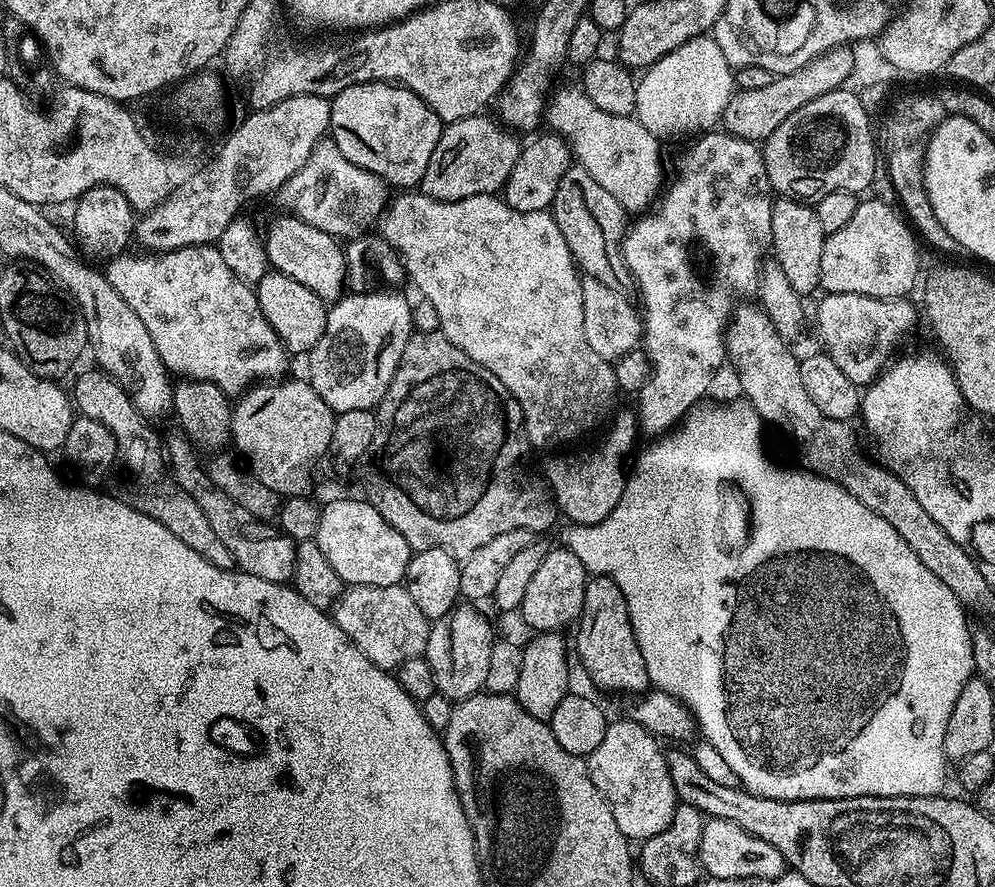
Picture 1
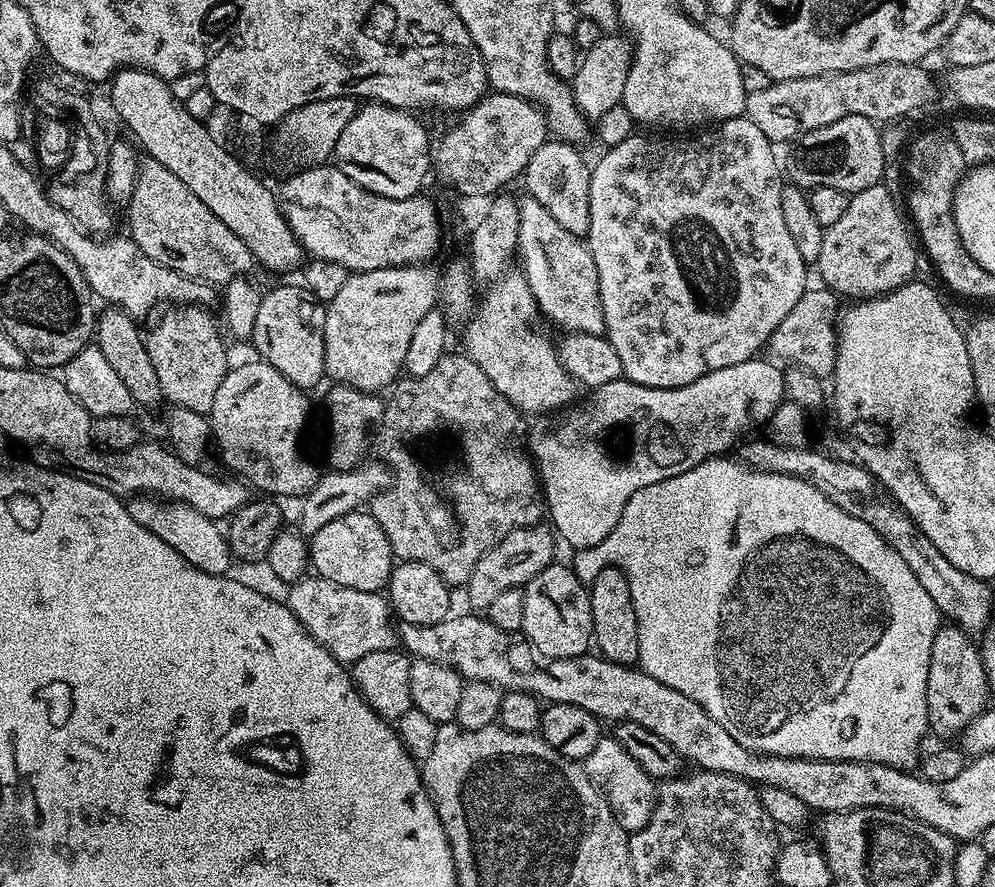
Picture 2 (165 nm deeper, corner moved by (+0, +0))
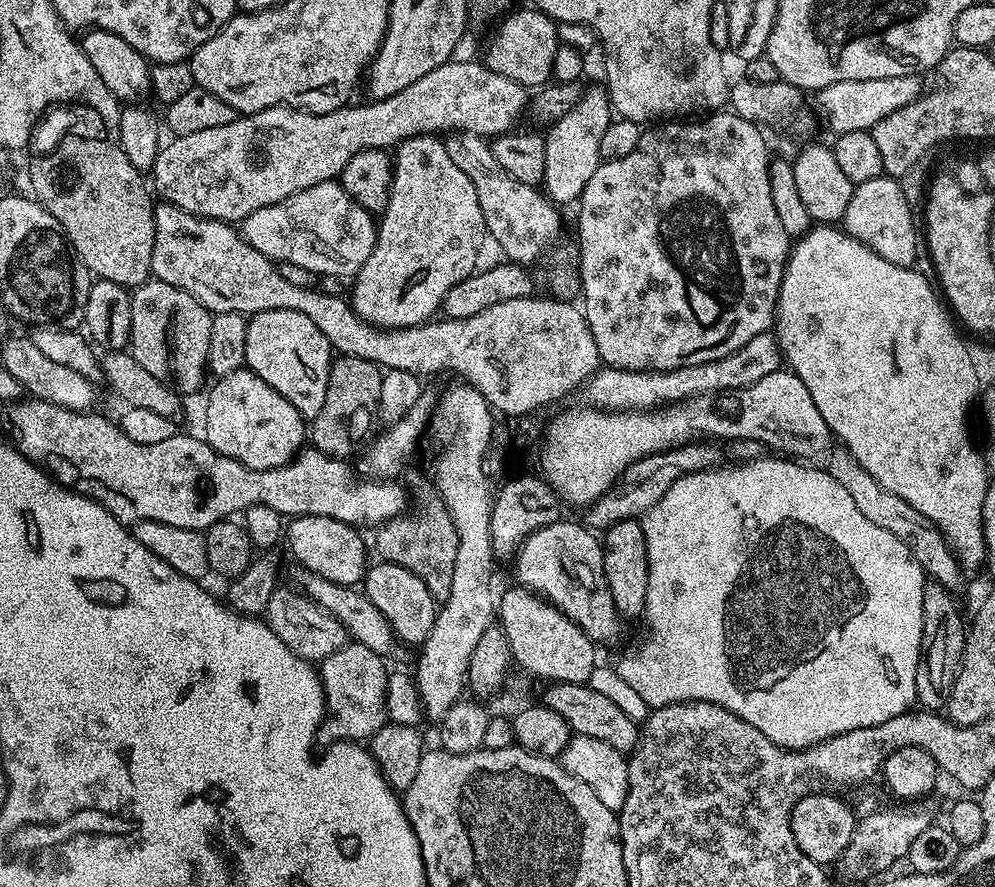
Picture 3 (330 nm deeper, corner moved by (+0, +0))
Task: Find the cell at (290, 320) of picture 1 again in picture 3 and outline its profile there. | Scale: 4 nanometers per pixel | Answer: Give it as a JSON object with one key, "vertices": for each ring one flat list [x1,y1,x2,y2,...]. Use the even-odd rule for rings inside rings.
{"vertices":[[266,310,255,313,248,320,246,330,246,354,244,362,266,386,274,386,294,410,312,421,322,410,322,402,326,402,326,386,330,378,334,353,330,342,326,342,326,334,306,318,306,314,298,314,298,310]]}

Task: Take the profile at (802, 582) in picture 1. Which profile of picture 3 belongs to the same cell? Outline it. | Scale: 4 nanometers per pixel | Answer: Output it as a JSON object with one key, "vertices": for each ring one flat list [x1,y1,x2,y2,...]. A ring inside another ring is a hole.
{"vertices":[[761,458,747,462,736,462,732,464,734,465,733,468,721,466,709,472,699,472,698,474,690,474,686,478,678,478,678,482,674,482,670,486,670,490,666,490,666,494,662,494,662,502,658,502,649,512,644,513,642,523,646,534,648,581,646,582,646,606,644,607,643,619,648,620,648,628,652,631,652,640,642,641,633,652,622,653,620,661,616,664,616,672,620,675,621,682,642,703,648,704,649,709,661,708,667,704,681,704,683,700,710,702,730,710,730,714,736,714,738,718,742,718,746,722,750,722,750,726,762,730,762,734,766,734,766,738,770,738,770,742,774,742,780,748,803,750,822,742,826,738,834,738,838,734,846,734,850,730,858,730,862,726,874,726,878,722,886,722,898,714,909,711,917,703,916,675,918,674,918,662,920,661,920,644,924,633,922,598,924,597,926,573,922,570,922,566,918,566,914,554,910,554,910,550,906,550,906,546,902,546,902,542,898,542,898,538,894,538,894,534,882,530,882,526,874,526,874,522,870,522,870,518,863,516,862,510,858,510,858,505,851,500,850,493,839,482,834,482,834,478,823,467,812,468,816,466,809,466,807,463,797,462,792,458,768,459]]}

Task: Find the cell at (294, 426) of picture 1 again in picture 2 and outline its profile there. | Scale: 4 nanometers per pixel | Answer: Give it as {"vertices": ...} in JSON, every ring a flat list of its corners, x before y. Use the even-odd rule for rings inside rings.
{"vertices":[[251,359,237,368,236,365,229,367,226,378,222,378,222,386,218,386,218,394,214,398,214,406,210,413,214,448,216,444,225,466,233,468,236,471,233,473,243,477,253,489,261,488,264,491,261,493,271,494,276,498,281,498,280,496,303,498,319,482,322,475,321,469,316,469,300,453,300,435,303,434,304,423,308,420,305,389,294,386,294,382,286,378,286,374,278,374,278,370,274,370,274,366,270,366,265,360]]}

